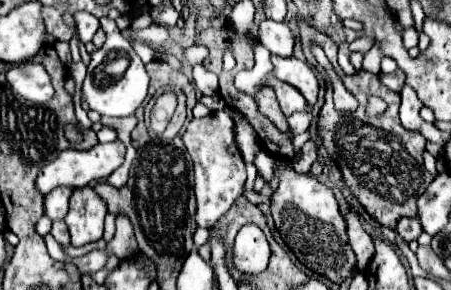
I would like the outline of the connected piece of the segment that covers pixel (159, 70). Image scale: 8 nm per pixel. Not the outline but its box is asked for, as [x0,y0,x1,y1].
[146,60,196,108]

